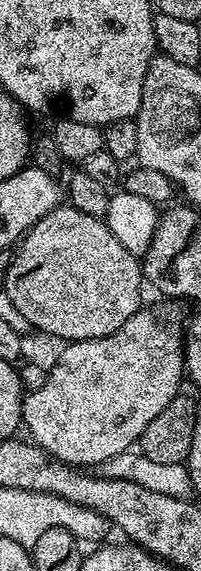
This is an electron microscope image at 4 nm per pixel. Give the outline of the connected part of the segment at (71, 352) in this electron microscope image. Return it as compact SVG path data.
M166 305L170 306L158 306L155 310L139 308L119 330L103 338L93 338L83 342L68 342L61 347L63 350L59 352L54 367L52 365L49 367L46 383L41 388L29 391L22 399L22 426L24 430L31 434L27 435L32 439L35 446L42 447L50 457L57 458L60 462L66 462L69 466L98 468L112 456L127 453L137 443L138 437L144 432L144 428L148 428L148 424L152 424L152 420L156 420L156 416L160 416L160 412L164 412L164 408L168 408L168 404L172 404L172 400L179 397L181 390L178 389L181 388L182 382L184 383L184 326L182 314L174 307L177 305Z

